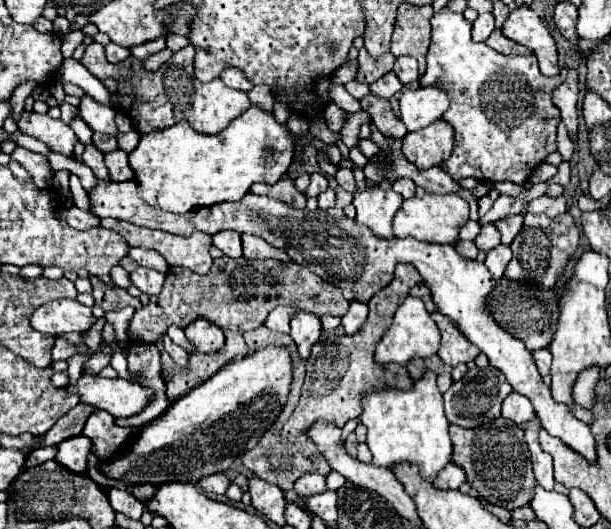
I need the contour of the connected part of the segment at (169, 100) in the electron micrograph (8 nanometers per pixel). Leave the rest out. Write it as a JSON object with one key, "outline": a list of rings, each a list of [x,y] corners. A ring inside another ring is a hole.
{"outline":[[[93,42],[87,46],[81,64],[97,80],[101,80],[101,84],[107,88],[111,96],[113,106],[131,120],[133,130],[139,134],[165,130],[183,120],[189,122],[191,128],[195,128],[199,134],[213,136],[219,134],[223,128],[227,128],[227,124],[233,118],[241,116],[251,106],[245,92],[227,88],[225,84],[221,84],[219,78],[209,84],[201,84],[197,78],[185,76],[185,50],[175,52],[173,58],[167,64],[163,64],[157,72],[149,72],[133,56],[119,64],[107,62],[103,46]]]}

